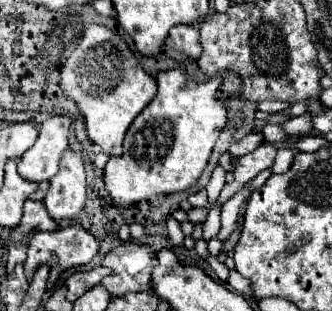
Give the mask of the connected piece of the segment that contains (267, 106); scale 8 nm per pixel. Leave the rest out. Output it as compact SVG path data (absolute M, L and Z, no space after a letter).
M262 101L258 103L257 110L273 114L273 113L280 113L291 106L292 104L289 104L289 102Z

